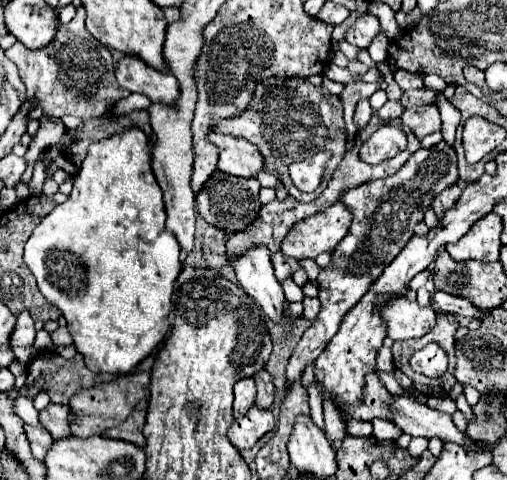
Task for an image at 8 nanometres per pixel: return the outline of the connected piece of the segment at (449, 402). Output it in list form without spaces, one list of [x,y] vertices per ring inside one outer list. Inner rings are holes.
[[[428,396],[426,404],[430,408],[440,410],[440,412],[448,412],[448,414],[454,414],[456,412],[456,402],[452,398],[448,398],[448,396]]]

